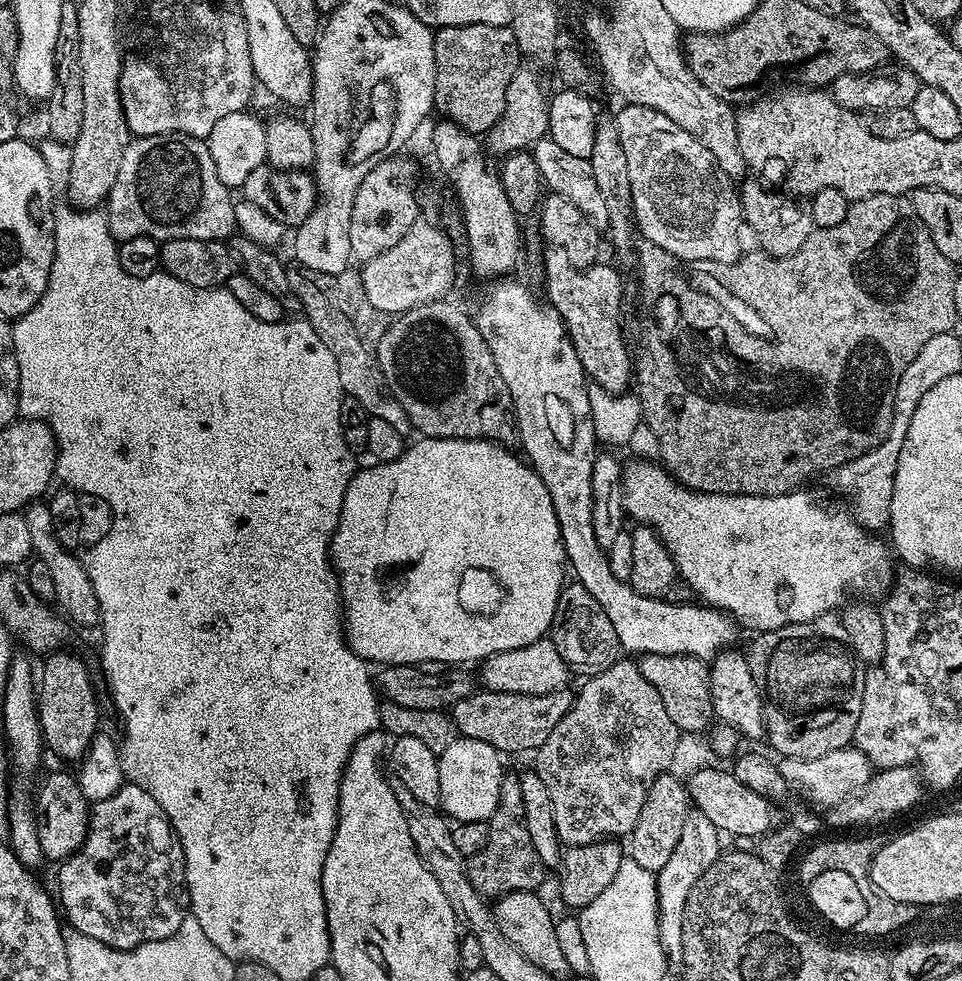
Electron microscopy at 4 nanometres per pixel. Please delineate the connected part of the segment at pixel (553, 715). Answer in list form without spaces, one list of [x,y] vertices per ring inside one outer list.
[[[567,687],[559,688],[556,692],[546,692],[531,696],[530,694],[510,694],[509,692],[489,692],[487,690],[477,690],[472,695],[459,700],[450,709],[450,719],[455,731],[461,737],[478,742],[486,742],[494,746],[501,754],[507,752],[528,752],[537,750],[542,746],[547,735],[554,730],[554,726],[561,722],[562,716],[571,708],[573,693]]]

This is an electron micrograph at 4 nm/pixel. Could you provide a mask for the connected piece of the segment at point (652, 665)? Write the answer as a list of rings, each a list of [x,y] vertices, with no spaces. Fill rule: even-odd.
[[[641,655],[638,665],[642,677],[658,690],[671,721],[683,732],[703,733],[708,723],[713,723],[712,695],[708,681],[709,665],[693,656]]]

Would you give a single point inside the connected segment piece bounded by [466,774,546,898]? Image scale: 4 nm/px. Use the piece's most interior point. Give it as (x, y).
(508, 863)

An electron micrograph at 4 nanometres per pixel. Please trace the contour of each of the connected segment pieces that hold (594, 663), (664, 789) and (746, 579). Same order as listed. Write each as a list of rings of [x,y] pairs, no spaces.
[[[575,582],[565,583],[560,590],[558,606],[552,619],[550,639],[562,654],[562,662],[566,662],[569,673],[587,678],[602,674],[616,660],[621,659],[622,649],[618,642],[618,634],[614,634],[614,626],[610,626],[610,618],[606,618],[606,610],[590,598],[590,590]]]
[[[667,772],[657,776],[646,794],[637,824],[630,833],[630,856],[634,862],[652,873],[660,872],[670,859],[670,854],[674,854],[678,838],[682,838],[682,826],[686,826],[691,806],[687,785],[675,773]]]
[[[636,458],[632,462],[623,469],[625,513],[631,519],[633,516],[637,525],[653,528],[670,550],[679,579],[685,580],[705,605],[727,612],[741,629],[753,628],[753,633],[759,634],[787,624],[810,622],[816,616],[835,613],[849,599],[851,588],[872,592],[880,587],[891,589],[894,583],[889,545],[862,527],[847,507],[823,504],[818,497],[800,492],[804,490],[783,496],[694,492],[664,466],[651,464],[651,459]]]

